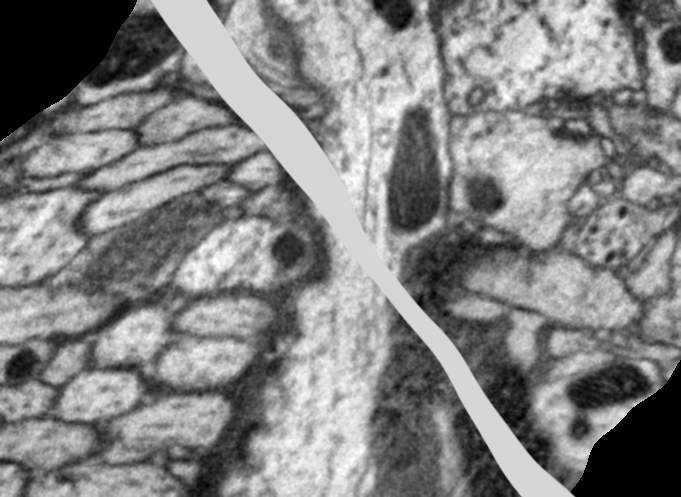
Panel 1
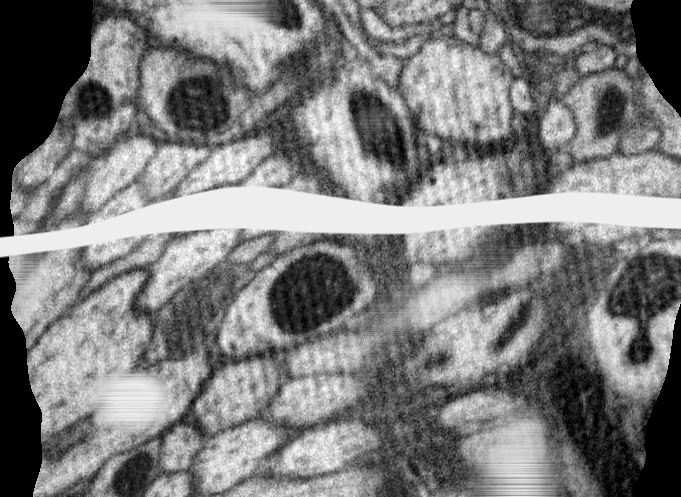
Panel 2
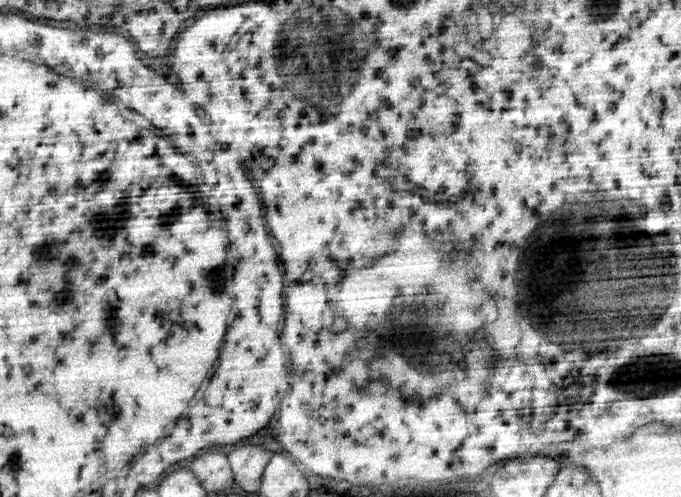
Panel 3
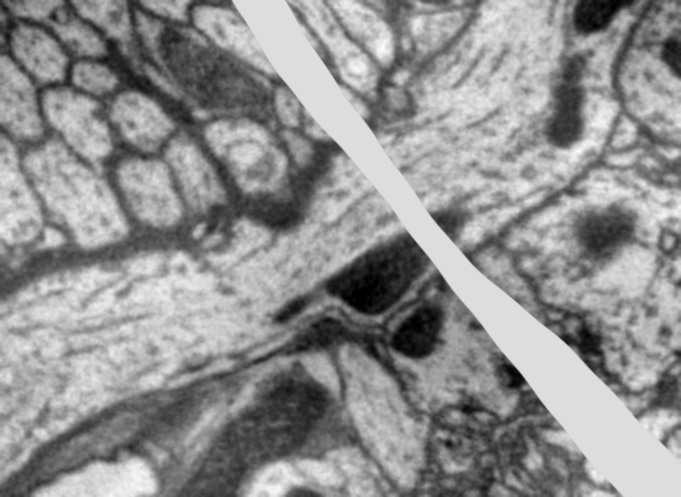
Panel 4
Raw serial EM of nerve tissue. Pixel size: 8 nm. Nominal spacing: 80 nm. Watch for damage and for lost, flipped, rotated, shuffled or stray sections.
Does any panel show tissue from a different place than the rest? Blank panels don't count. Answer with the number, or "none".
3

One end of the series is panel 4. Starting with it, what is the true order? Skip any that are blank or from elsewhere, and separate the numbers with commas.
4, 1, 2

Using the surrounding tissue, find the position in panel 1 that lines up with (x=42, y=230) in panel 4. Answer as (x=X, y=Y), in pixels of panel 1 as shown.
(x=160, y=472)

